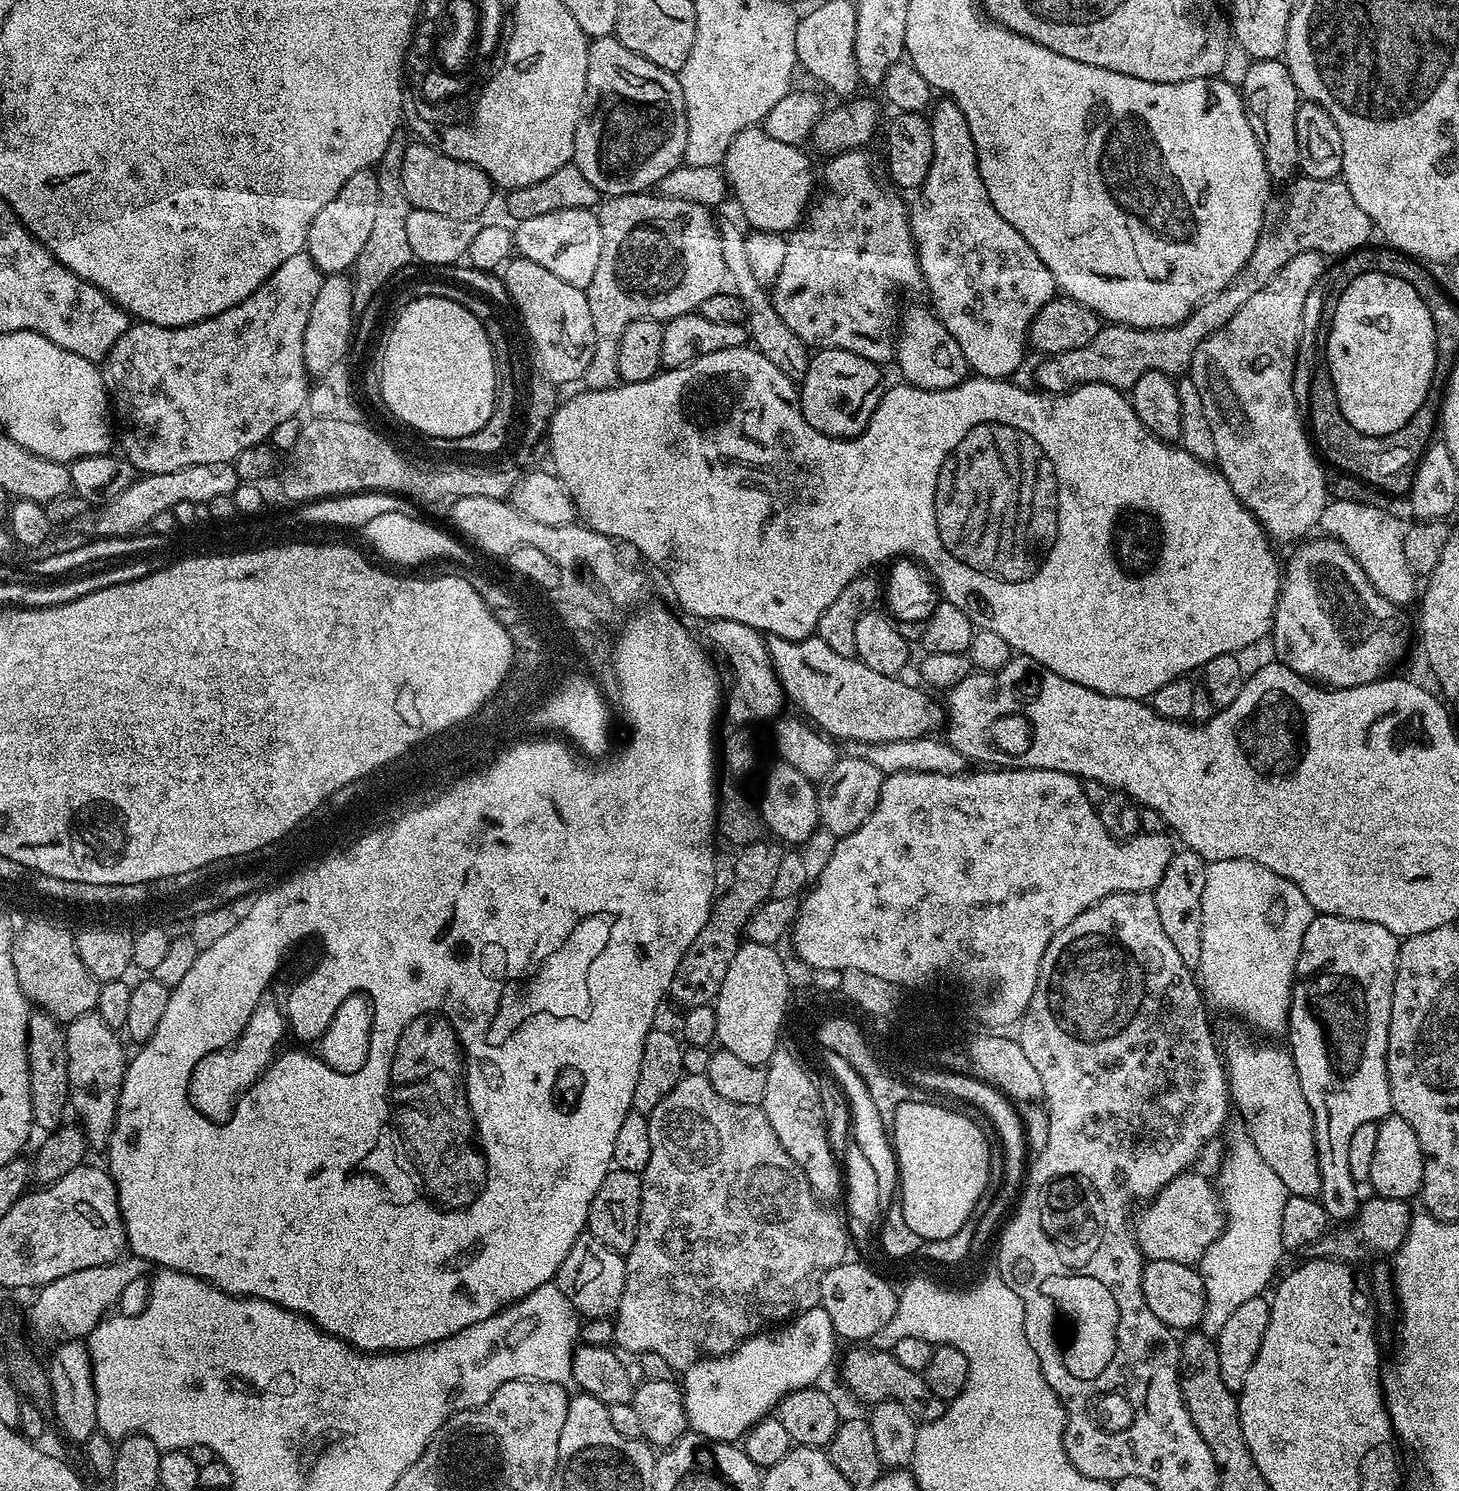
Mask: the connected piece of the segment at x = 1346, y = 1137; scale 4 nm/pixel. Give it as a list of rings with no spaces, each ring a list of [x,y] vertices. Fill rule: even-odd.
[[[1313,915],[1310,926],[1306,926],[1306,938],[1302,938],[1302,950],[1296,963],[1296,982],[1292,986],[1292,1001],[1288,1011],[1288,1026],[1286,1029],[1287,1047],[1292,1054],[1292,1061],[1298,1070],[1298,1082],[1302,1082],[1302,1094],[1306,1094],[1306,1102],[1310,1102],[1310,1114],[1314,1114],[1314,1132],[1318,1146],[1318,1168],[1322,1174],[1319,1202],[1328,1212],[1329,1217],[1336,1222],[1348,1222],[1360,1211],[1362,1203],[1361,1189],[1350,1176],[1348,1164],[1350,1137],[1358,1126],[1366,1126],[1366,1122],[1379,1122],[1392,1112],[1392,1087],[1388,1081],[1388,1035],[1390,1034],[1390,1010],[1394,994],[1394,978],[1396,977],[1396,962],[1400,959],[1401,941],[1386,926],[1378,926],[1378,922],[1362,922],[1354,918],[1341,916]]]

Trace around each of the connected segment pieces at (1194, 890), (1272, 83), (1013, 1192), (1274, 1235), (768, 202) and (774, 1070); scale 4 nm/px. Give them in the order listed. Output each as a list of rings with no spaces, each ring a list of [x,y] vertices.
[[[1177,851],[1170,858],[1170,866],[1166,866],[1166,874],[1162,874],[1162,882],[1154,889],[1162,930],[1166,930],[1166,938],[1170,938],[1182,962],[1193,970],[1199,969],[1202,958],[1202,890],[1206,890],[1207,869],[1208,864],[1197,852]]]
[[[1280,58],[1252,60],[1245,81],[1240,84],[1238,91],[1244,102],[1244,113],[1250,122],[1250,130],[1254,130],[1254,138],[1258,138],[1269,177],[1273,181],[1280,180],[1279,182],[1293,179],[1300,172],[1294,118],[1298,114],[1302,97],[1294,86],[1294,78],[1290,78],[1288,65]]]
[[[941,1067],[927,1071],[926,1075],[923,1075],[921,1078],[924,1086],[928,1086],[931,1089],[931,1093],[938,1094],[940,1092],[942,1094],[948,1094],[952,1098],[972,1104],[971,1107],[973,1109],[986,1114],[994,1122],[995,1130],[998,1131],[1000,1154],[1004,1158],[1004,1178],[996,1196],[994,1194],[991,1197],[986,1213],[982,1217],[982,1220],[980,1220],[978,1228],[976,1228],[972,1247],[979,1250],[979,1248],[987,1244],[992,1234],[994,1236],[997,1233],[1003,1218],[1009,1213],[1009,1210],[1019,1197],[1023,1178],[1026,1174],[1028,1147],[1027,1140],[1024,1136],[1024,1124],[1021,1113],[1015,1110],[1017,1107],[999,1089],[996,1089],[983,1079],[975,1079],[961,1078],[960,1075],[954,1072],[948,1072],[945,1068]]]
[[[1247,1138],[1236,1140],[1232,1149],[1224,1156],[1220,1164],[1220,1173],[1214,1176],[1214,1184],[1218,1189],[1218,1199],[1222,1205],[1223,1224],[1219,1236],[1214,1243],[1208,1245],[1204,1257],[1200,1259],[1198,1271],[1206,1290],[1206,1310],[1202,1321],[1205,1336],[1216,1337],[1222,1334],[1222,1326],[1226,1326],[1230,1314],[1242,1306],[1249,1298],[1261,1295],[1268,1283],[1273,1283],[1272,1275],[1280,1264],[1280,1255],[1285,1255],[1282,1246],[1282,1206],[1286,1206],[1289,1192],[1282,1186],[1282,1178],[1262,1162],[1254,1142]]]
[[[760,126],[742,130],[730,142],[722,161],[724,177],[741,214],[748,219],[749,229],[788,234],[805,219],[818,176],[812,173],[812,160],[802,149],[770,138]]]
[[[779,1047],[776,1060],[772,1060],[766,1069],[766,1094],[762,1107],[766,1118],[770,1118],[770,1126],[774,1126],[774,1134],[778,1134],[778,1142],[782,1142],[782,1150],[798,1162],[816,1195],[824,1202],[839,1201],[842,1196],[842,1168],[837,1153],[836,1156],[832,1153],[824,1104],[809,1074],[807,1067],[796,1068],[796,1064],[792,1064],[792,1056],[784,1056],[784,1049]]]

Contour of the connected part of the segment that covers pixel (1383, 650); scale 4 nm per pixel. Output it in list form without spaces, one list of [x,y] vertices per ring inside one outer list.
[[[1312,539],[1297,543],[1291,549],[1288,564],[1286,560],[1282,568],[1280,597],[1270,633],[1275,659],[1299,676],[1334,688],[1362,686],[1366,682],[1385,679],[1387,668],[1403,654],[1404,643],[1408,640],[1404,633],[1404,616],[1400,613],[1403,611],[1374,588],[1362,566],[1339,541]]]

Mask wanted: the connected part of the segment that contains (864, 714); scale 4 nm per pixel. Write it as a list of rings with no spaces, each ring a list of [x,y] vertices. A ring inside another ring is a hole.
[[[818,635],[807,636],[804,640],[771,637],[768,640],[768,653],[787,699],[791,703],[793,700],[805,712],[801,713],[829,737],[838,736],[842,740],[858,744],[902,742],[902,738],[933,735],[937,731],[935,728],[945,723],[945,711],[927,696],[929,693],[923,687],[915,688],[914,685],[907,684],[904,678],[878,674],[878,670],[870,670],[870,666],[863,664],[856,656],[837,654]]]

